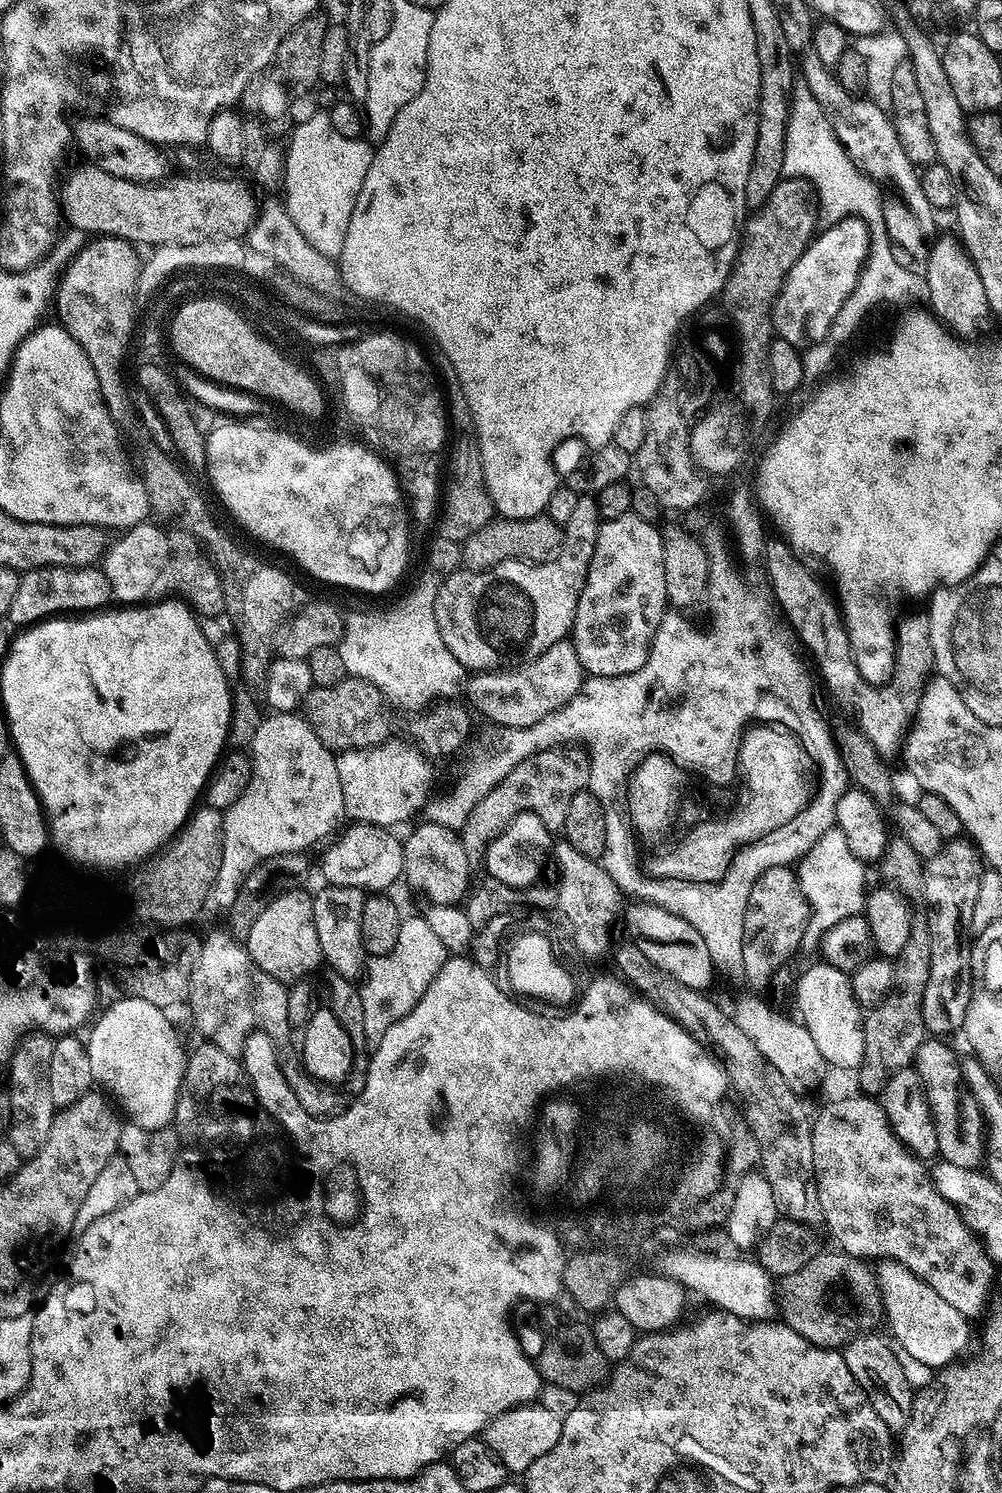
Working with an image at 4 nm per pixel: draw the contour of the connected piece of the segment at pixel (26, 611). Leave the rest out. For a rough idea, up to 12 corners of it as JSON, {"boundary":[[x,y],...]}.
{"boundary":[[99,567],[23,573],[6,617],[23,630],[109,603]]}

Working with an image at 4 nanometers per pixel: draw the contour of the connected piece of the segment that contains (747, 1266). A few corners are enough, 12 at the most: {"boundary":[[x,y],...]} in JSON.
{"boundary":[[680,1256],[672,1276],[743,1322],[774,1316],[774,1280],[755,1259]]}

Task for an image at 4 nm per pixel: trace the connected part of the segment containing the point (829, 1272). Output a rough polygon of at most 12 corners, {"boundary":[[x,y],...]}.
{"boundary":[[817,1251],[778,1284],[783,1323],[843,1349],[881,1327],[877,1273]]}

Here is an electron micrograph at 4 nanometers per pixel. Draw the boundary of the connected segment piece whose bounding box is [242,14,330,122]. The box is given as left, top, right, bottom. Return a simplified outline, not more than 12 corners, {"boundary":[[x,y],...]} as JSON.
{"boundary":[[307,16],[246,86],[242,104],[271,122],[320,75],[329,17]]}

